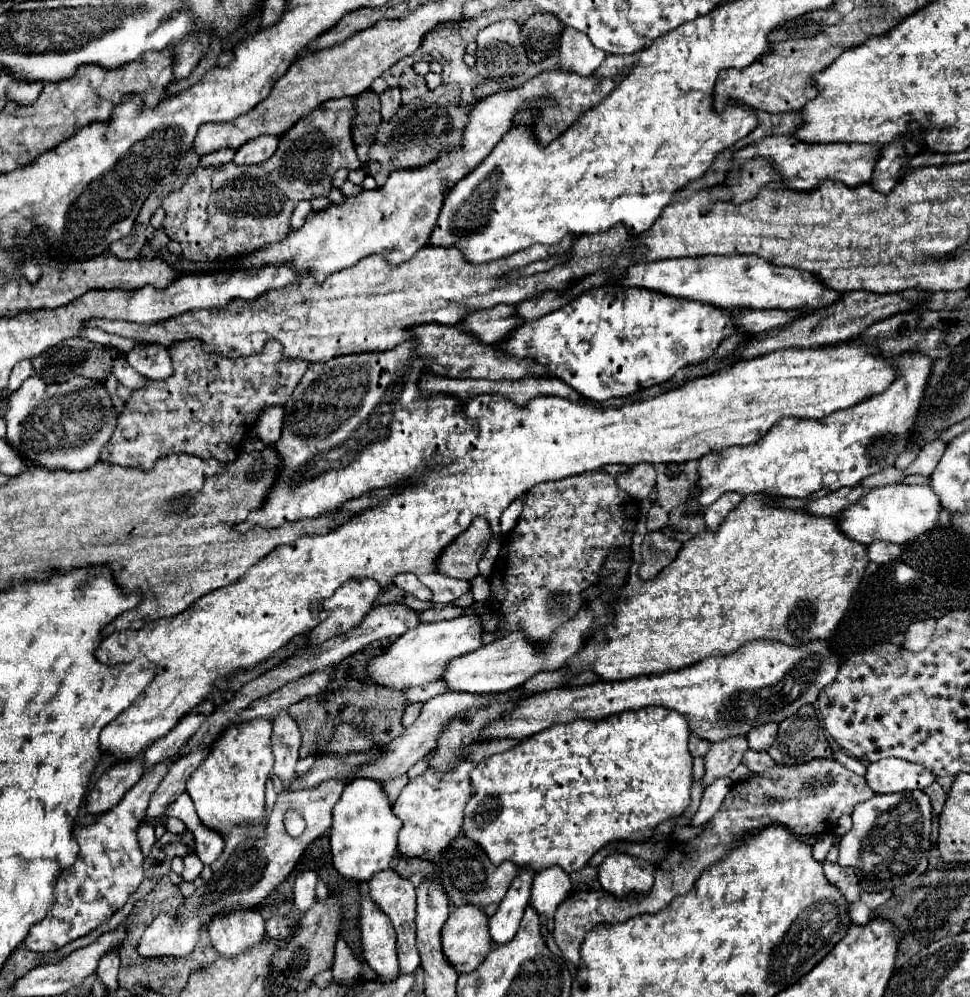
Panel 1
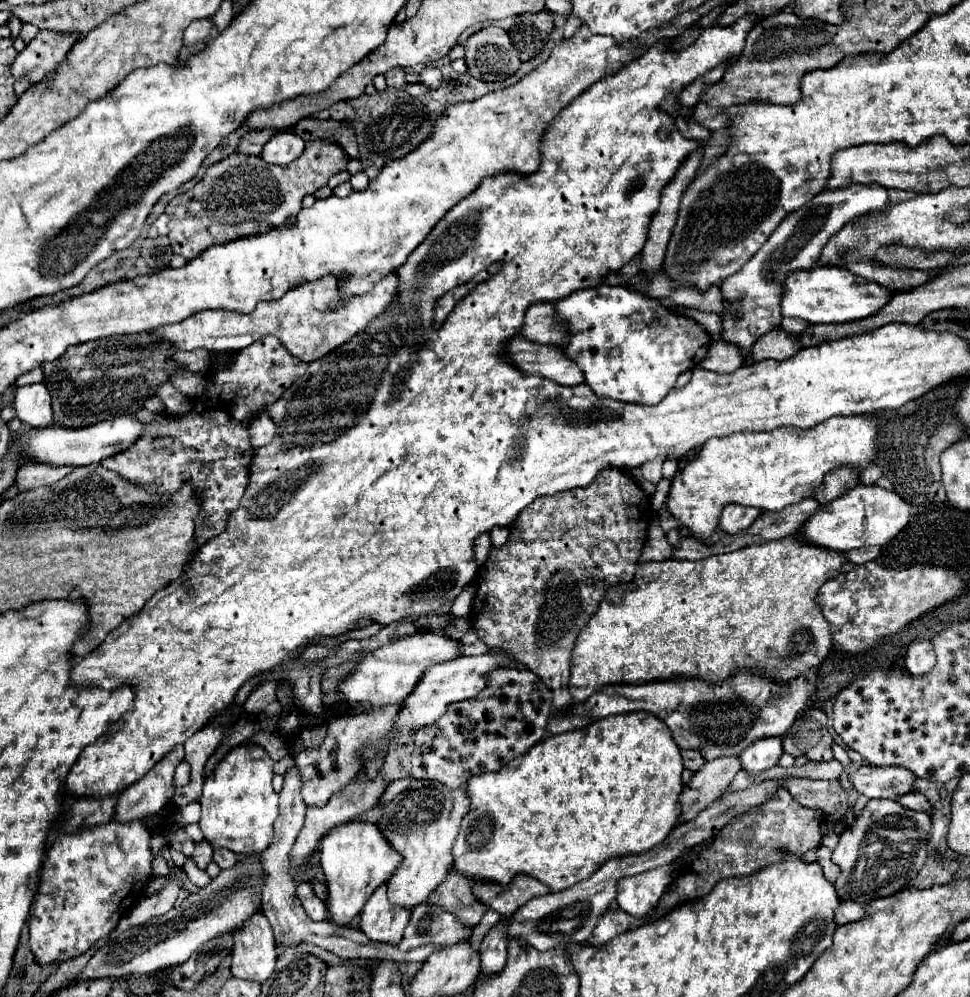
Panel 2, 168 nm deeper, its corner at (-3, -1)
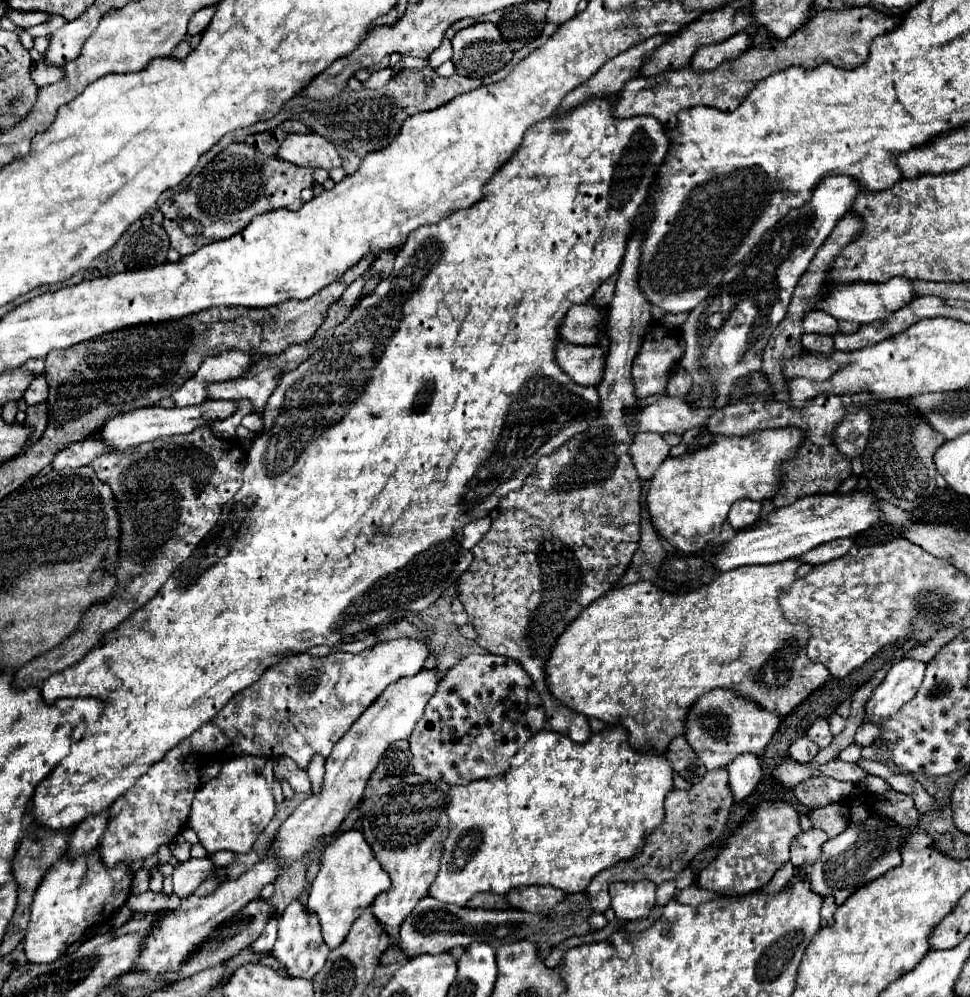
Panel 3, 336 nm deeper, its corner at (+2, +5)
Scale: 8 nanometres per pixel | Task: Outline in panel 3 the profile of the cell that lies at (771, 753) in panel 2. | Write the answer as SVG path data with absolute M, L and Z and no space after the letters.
M742 754L728 764L730 772L730 788L734 794L734 800L740 802L744 800L760 782L762 778L762 766L760 766L760 756L754 754Z

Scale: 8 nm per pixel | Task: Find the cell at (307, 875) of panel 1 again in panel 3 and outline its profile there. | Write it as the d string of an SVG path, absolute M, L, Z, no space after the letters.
M300 900L290 902L284 914L278 918L278 940L272 948L272 954L288 970L288 976L292 978L312 980L312 976L318 974L320 968L324 968L330 948L324 946L320 926L316 926L316 914L308 914L306 906L302 906Z

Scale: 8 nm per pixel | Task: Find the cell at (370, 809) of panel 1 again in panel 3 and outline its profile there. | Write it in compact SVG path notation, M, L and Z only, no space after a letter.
M360 830L342 832L334 838L320 854L320 872L312 882L308 910L318 914L324 942L330 948L338 948L346 938L352 922L360 916L360 912L374 902L374 898L390 888L388 872L376 862L368 842L364 842L364 834Z

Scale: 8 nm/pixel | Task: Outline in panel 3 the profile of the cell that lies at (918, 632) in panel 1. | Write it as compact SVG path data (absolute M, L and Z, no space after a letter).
M906 658L890 668L884 682L874 690L866 704L868 720L882 720L894 716L906 702L910 702L924 678L926 664Z

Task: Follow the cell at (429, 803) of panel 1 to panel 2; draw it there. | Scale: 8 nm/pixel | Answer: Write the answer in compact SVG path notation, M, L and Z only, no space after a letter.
M411 780L411 784L385 806L385 814L377 826L391 848L403 856L401 868L397 868L397 874L387 884L391 904L405 910L425 904L435 888L445 880L453 860L451 848L467 808L469 800L465 800L463 786L457 790L449 790L445 786L433 788L431 780Z

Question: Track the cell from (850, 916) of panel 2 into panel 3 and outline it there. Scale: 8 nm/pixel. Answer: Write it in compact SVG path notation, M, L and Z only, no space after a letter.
M826 896L824 898L824 904L822 904L822 926L830 926L832 922L834 922L834 912L836 912L836 902L830 898L830 896Z

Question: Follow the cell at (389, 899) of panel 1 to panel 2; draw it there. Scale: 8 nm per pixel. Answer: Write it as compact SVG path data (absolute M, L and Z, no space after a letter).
M379 888L367 900L361 912L359 930L365 932L371 940L397 944L397 940L401 940L403 936L405 924L409 922L409 912L389 904L385 890L387 888Z

